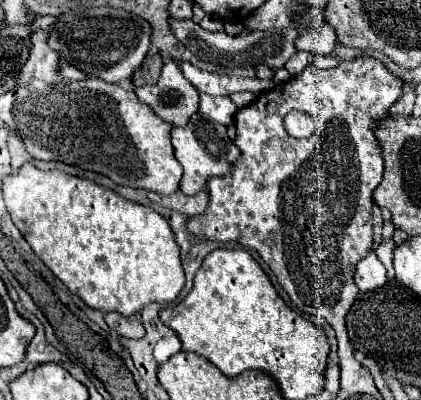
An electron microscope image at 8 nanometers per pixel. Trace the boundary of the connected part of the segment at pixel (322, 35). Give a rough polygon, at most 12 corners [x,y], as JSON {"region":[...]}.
{"region":[[328,22],[298,36],[296,50],[326,56],[338,38]]}

